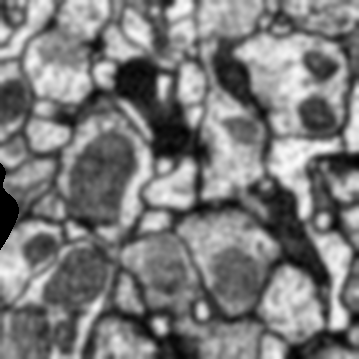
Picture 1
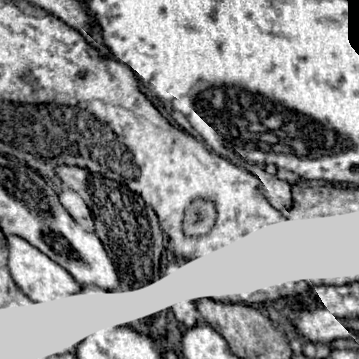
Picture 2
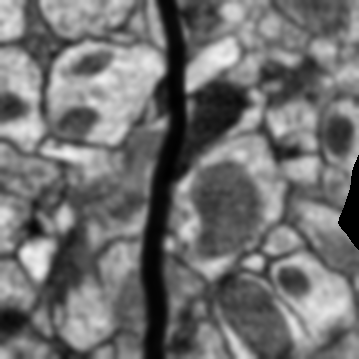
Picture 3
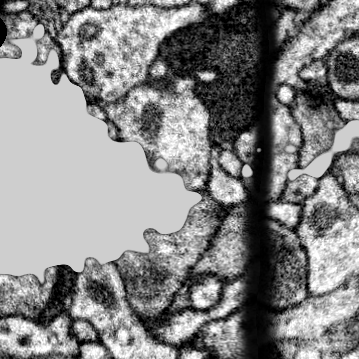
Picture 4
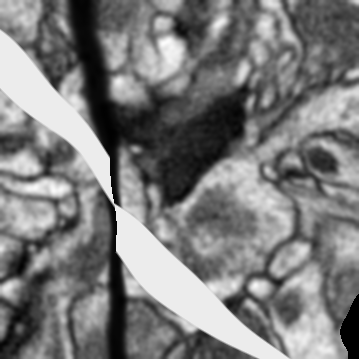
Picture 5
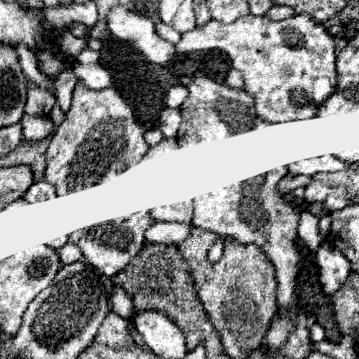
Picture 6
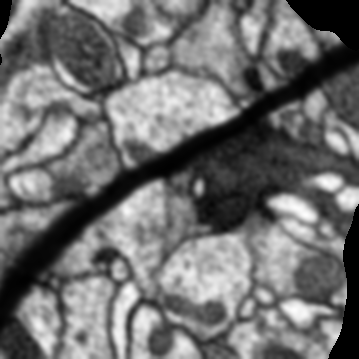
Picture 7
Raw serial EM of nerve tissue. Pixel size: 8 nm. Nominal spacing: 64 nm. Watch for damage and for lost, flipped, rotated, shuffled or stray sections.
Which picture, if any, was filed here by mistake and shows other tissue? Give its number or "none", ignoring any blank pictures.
2

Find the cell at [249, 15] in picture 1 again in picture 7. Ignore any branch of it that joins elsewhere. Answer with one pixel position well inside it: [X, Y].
[287, 267]

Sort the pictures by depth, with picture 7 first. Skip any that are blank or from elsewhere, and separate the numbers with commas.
7, 4, 5, 6, 3, 1

